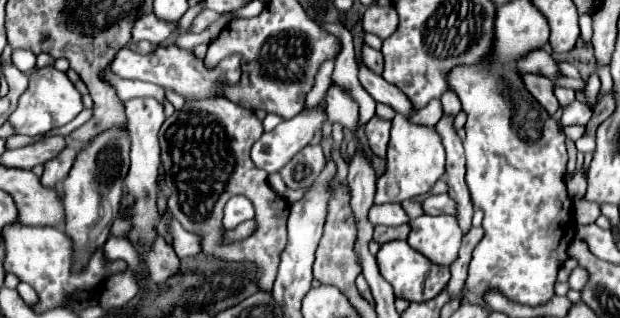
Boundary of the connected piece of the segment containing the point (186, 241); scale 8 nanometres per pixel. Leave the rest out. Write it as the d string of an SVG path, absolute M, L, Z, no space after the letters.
M171 220L169 224L169 234L173 236L173 248L177 252L179 258L187 258L187 256L197 256L201 252L199 248L199 238L187 230L183 230L183 226L177 220Z

